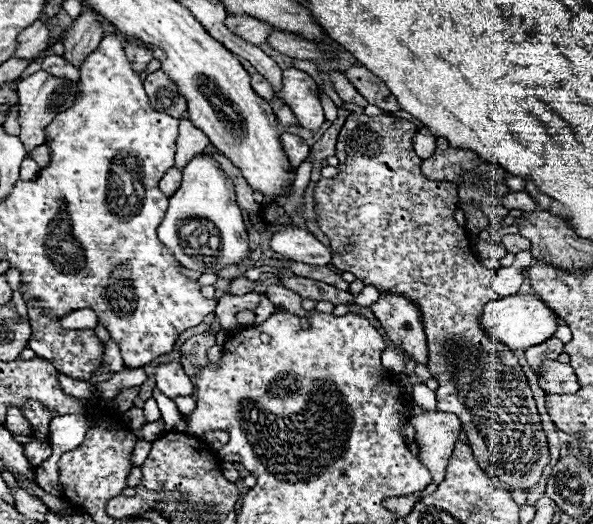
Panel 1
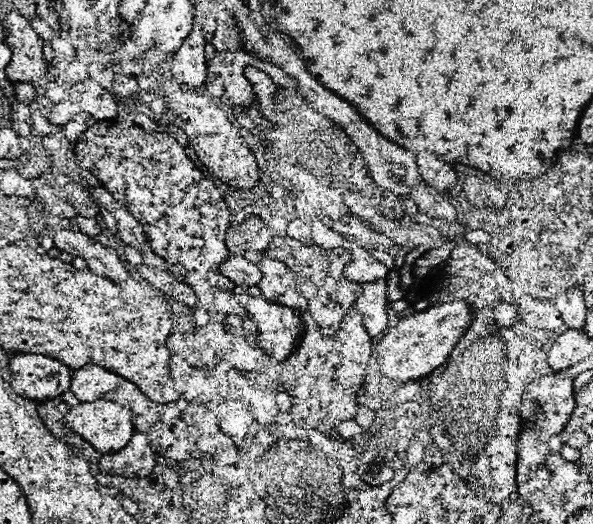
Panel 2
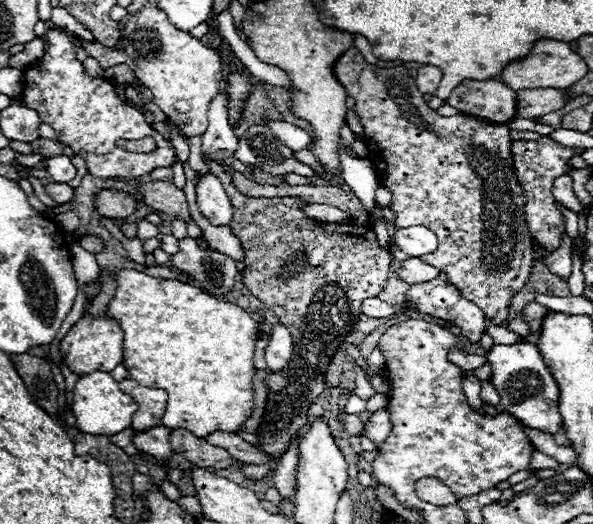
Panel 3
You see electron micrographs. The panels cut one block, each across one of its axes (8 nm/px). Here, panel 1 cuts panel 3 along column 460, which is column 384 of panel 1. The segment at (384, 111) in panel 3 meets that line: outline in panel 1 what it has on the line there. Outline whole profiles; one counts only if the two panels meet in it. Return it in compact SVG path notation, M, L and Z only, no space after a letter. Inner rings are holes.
M350 114L346 124L342 126L340 130L340 136L338 136L338 144L336 144L336 156L340 160L338 164L338 176L336 178L322 178L316 182L316 210L318 210L318 226L320 230L330 238L330 246L332 250L336 252L332 258L332 266L340 268L340 270L346 270L346 272L352 272L356 278L360 278L364 284L372 284L376 286L376 290L380 294L400 294L400 296L406 296L408 300L412 300L418 310L420 310L420 316L422 316L422 326L424 326L424 332L426 332L426 342L428 342L428 350L430 350L430 360L428 360L428 368L432 372L432 376L438 380L438 390L436 390L436 408L440 412L452 412L456 416L460 416L462 420L462 430L468 438L468 444L472 448L472 454L476 456L480 468L484 472L488 472L488 476L500 480L508 492L514 492L514 490L524 490L528 492L530 488L538 486L540 478L542 478L542 472L544 468L548 466L550 462L550 448L548 448L548 440L546 440L546 432L542 430L542 422L540 422L540 414L536 410L536 402L534 402L534 396L532 396L532 390L528 386L528 380L516 360L516 356L500 342L500 340L494 340L492 336L488 336L488 332L482 328L480 324L480 316L484 314L484 306L490 302L490 300L496 300L498 294L494 292L492 288L492 278L494 278L494 272L488 270L486 266L482 266L474 252L472 252L472 246L470 246L470 240L466 236L466 232L456 224L456 218L454 218L454 212L456 212L456 204L458 204L458 184L456 182L432 182L428 178L424 178L424 174L420 172L420 158L416 156L414 148L412 148L412 138L416 134L416 126L408 120L402 120L402 118L396 118L396 116L390 116L390 114L380 114L380 116L364 116L364 114Z

